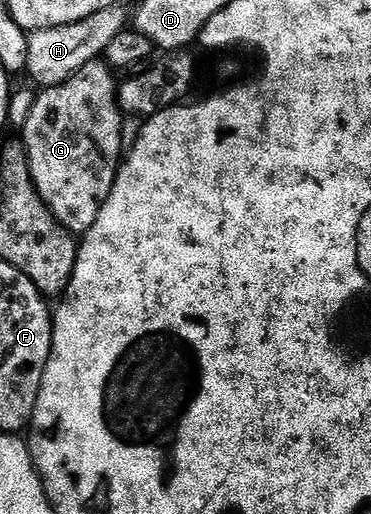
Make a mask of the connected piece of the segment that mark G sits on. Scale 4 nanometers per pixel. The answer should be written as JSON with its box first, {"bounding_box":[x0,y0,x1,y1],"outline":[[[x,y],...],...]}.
{"bounding_box":[24,61,124,233],"outline":[[[95,61],[84,65],[84,69],[77,71],[67,83],[61,83],[55,87],[47,87],[39,90],[37,93],[38,100],[30,107],[30,112],[26,115],[26,139],[24,138],[24,146],[26,156],[28,157],[28,166],[30,166],[30,176],[36,185],[36,189],[40,193],[40,197],[46,203],[46,207],[54,214],[54,218],[58,220],[61,227],[68,228],[71,233],[84,233],[96,221],[96,217],[100,213],[100,209],[104,205],[104,201],[110,195],[110,190],[114,184],[114,179],[118,175],[118,168],[123,162],[124,154],[121,151],[121,129],[124,122],[124,115],[119,110],[118,105],[118,87],[116,80],[114,81],[115,72],[109,63],[105,61]]]}

